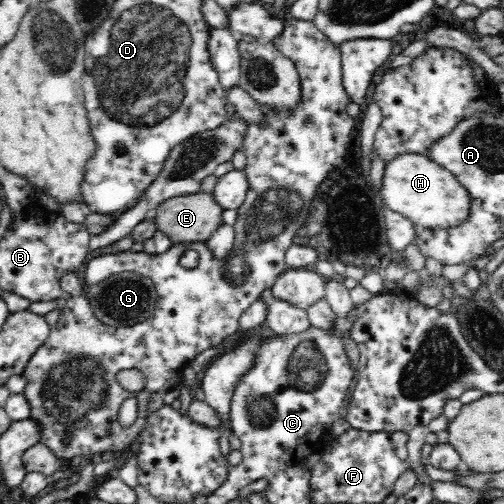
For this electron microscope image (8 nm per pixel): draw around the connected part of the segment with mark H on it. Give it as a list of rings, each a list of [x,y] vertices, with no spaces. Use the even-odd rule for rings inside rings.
[[[402,152],[384,160],[384,177],[378,194],[386,208],[406,216],[418,228],[456,227],[469,218],[468,191],[447,168],[426,154]]]

